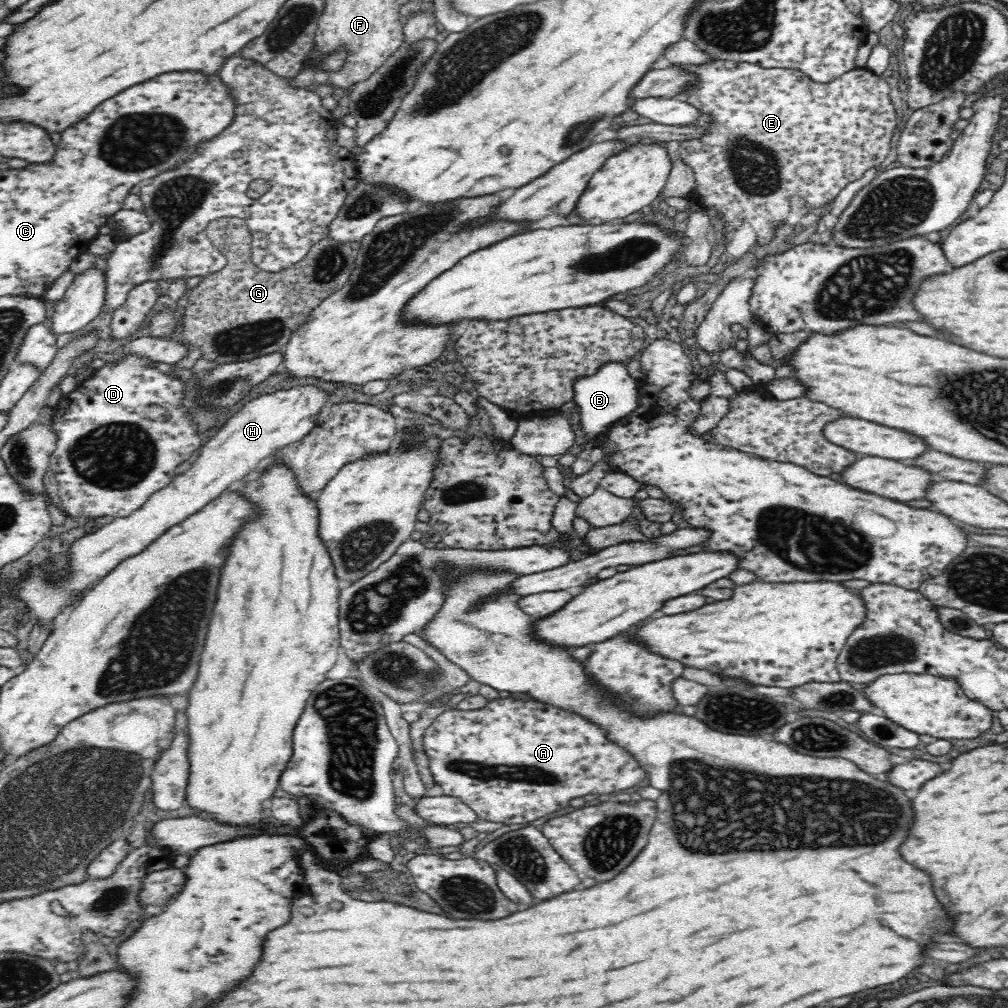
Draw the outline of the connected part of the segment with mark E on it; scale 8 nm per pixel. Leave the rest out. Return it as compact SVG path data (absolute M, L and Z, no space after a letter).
M716 59L716 63L710 65L683 68L698 74L701 84L696 89L689 90L688 93L684 93L682 97L678 98L700 108L702 113L712 116L712 121L708 124L709 134L704 139L682 141L679 153L682 160L694 169L696 188L694 188L693 197L691 198L696 198L696 203L704 207L704 210L714 208L720 216L718 218L724 222L726 240L729 239L731 232L737 229L744 219L748 219L748 223L756 231L757 244L768 244L774 238L774 230L789 216L791 212L790 198L792 196L800 196L812 208L821 209L821 207L831 204L842 188L848 186L848 183L862 178L864 172L868 172L870 168L879 166L884 162L888 152L890 152L892 136L894 136L896 128L899 128L898 115L896 115L896 110L894 110L892 100L890 100L888 82L881 75L867 68L853 69L851 72L846 72L843 76L827 84L816 83L801 71L790 68L761 68L760 65L718 59Z

